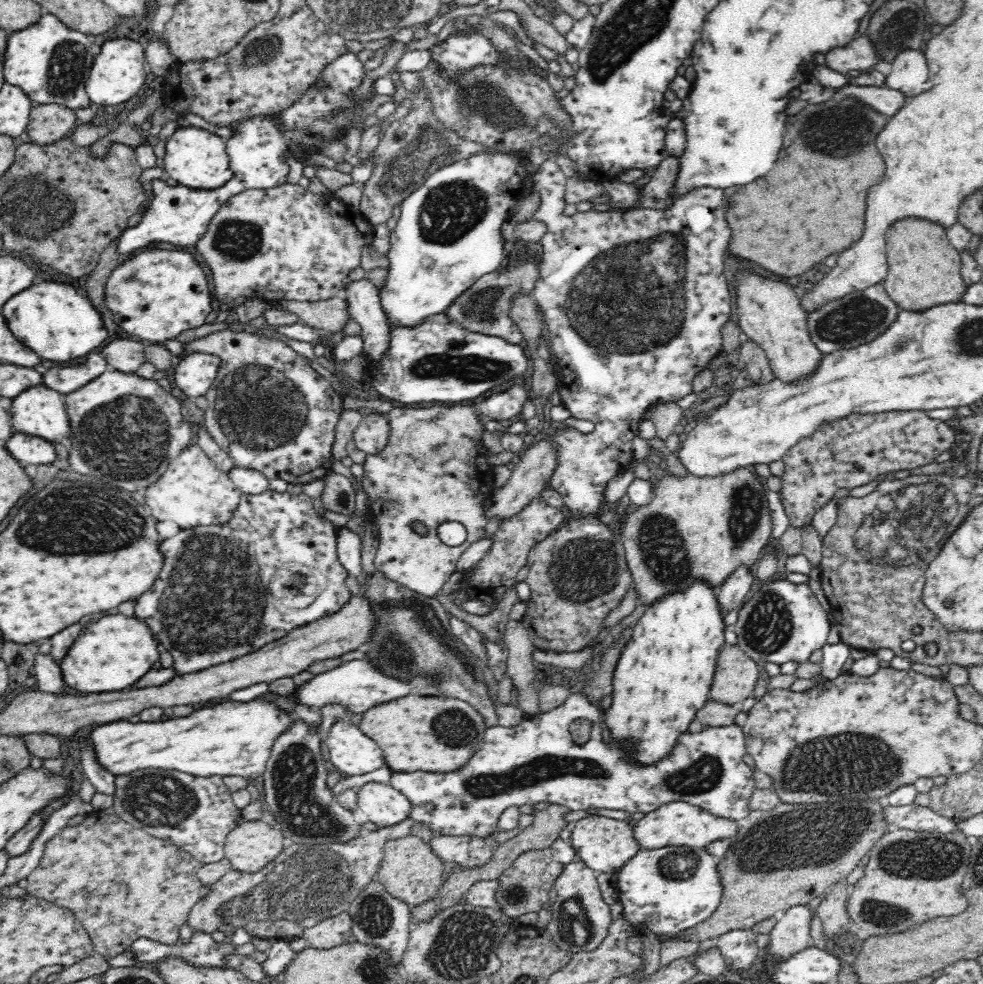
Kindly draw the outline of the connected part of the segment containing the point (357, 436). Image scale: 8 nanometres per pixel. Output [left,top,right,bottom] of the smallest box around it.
[352,413,390,455]

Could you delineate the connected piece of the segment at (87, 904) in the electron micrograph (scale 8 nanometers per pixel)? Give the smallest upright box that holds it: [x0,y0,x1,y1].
[26,812,203,960]

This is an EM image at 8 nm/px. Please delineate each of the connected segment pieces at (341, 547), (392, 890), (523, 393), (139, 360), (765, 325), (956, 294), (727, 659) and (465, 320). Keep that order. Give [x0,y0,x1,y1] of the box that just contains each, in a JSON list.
[[337,527,367,596],[374,835,444,906],[474,377,532,420],[100,338,144,373],[734,270,824,382],[884,218,966,311],[710,643,760,706],[445,246,541,345]]

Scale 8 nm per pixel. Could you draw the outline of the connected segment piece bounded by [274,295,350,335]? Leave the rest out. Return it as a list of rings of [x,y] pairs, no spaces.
[[[343,295],[318,302],[278,300],[274,305],[293,312],[301,322],[326,334],[340,334],[340,330],[350,320],[346,313],[346,298]]]

